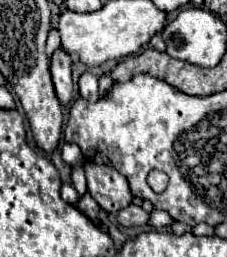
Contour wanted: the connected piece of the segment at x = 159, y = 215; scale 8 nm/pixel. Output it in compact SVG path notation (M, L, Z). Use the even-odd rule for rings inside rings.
M153 210L149 216L149 226L153 228L169 228L173 224L173 218L163 210Z

